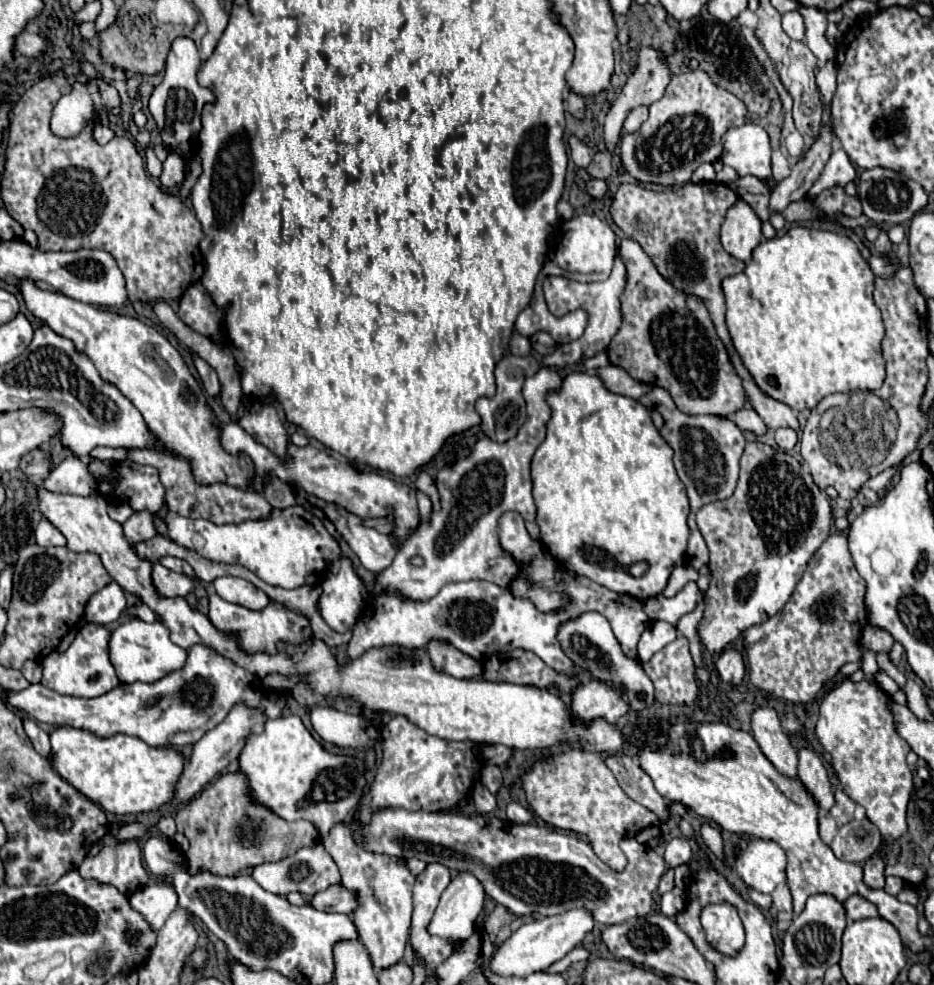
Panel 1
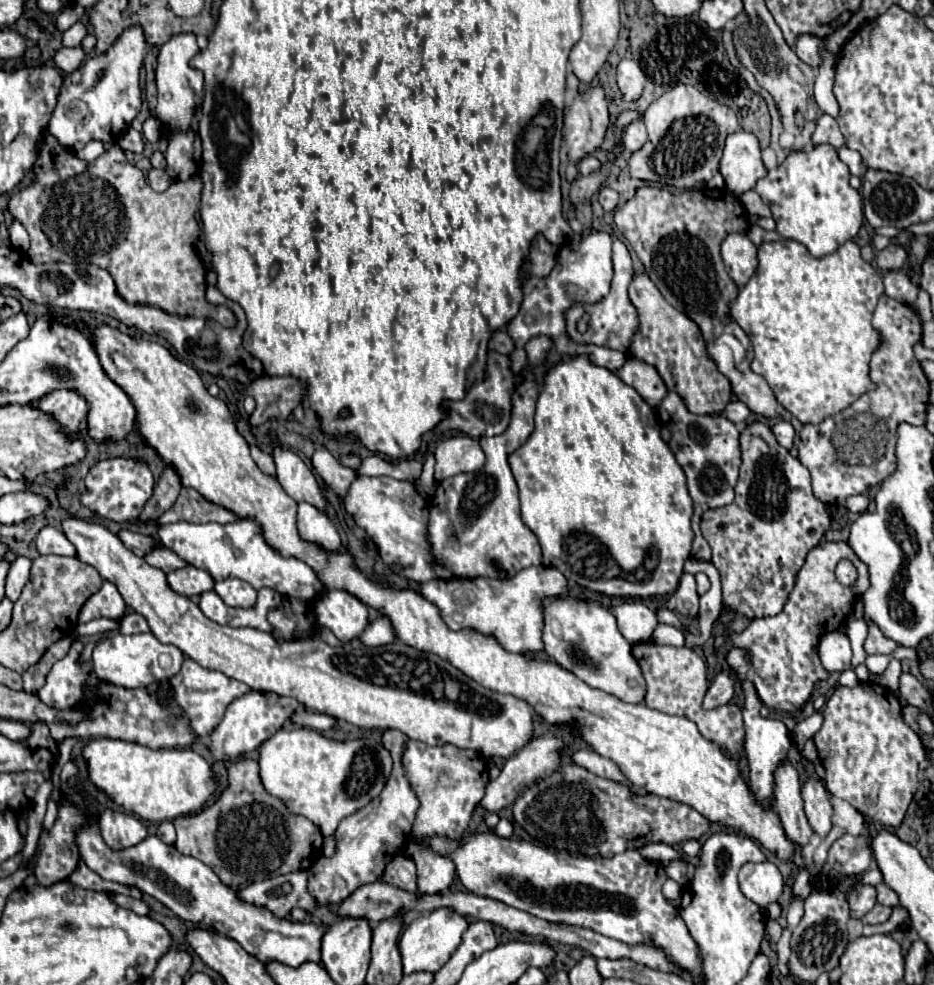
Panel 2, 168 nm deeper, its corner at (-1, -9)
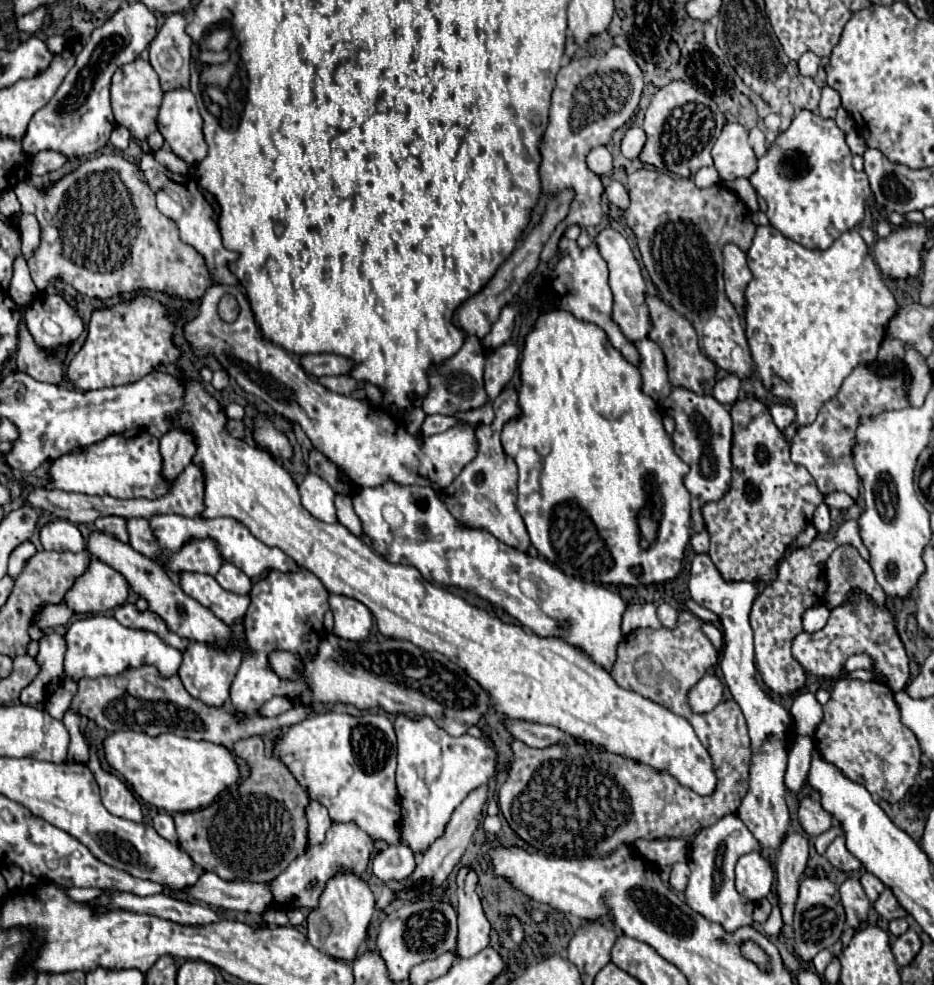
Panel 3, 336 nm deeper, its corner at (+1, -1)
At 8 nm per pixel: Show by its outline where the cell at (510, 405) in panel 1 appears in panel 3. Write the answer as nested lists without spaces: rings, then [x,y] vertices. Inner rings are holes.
[[[468,335],[464,347],[454,357],[446,359],[438,371],[430,373],[430,391],[422,399],[422,411],[426,415],[454,415],[458,411],[484,407],[490,401],[484,389],[484,365],[486,365],[486,351],[480,339]]]

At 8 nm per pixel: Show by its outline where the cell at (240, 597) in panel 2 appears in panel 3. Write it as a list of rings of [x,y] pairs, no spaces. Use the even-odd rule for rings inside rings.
[[[224,563],[220,567],[220,571],[216,573],[216,581],[226,591],[236,593],[236,595],[248,595],[252,589],[252,581],[238,567],[232,567],[232,563]]]

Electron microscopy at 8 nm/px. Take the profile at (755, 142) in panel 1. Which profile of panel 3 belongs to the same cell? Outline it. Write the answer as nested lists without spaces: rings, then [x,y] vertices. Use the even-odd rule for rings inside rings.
[[[726,123],[722,135],[718,137],[716,145],[712,147],[714,167],[720,173],[720,181],[734,181],[738,177],[750,177],[756,171],[756,155],[748,143],[748,131],[740,123]]]

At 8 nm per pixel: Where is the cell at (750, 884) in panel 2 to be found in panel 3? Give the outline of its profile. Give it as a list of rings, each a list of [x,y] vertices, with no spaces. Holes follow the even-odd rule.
[[[746,853],[736,863],[736,891],[750,901],[764,899],[774,883],[772,863],[762,853]]]

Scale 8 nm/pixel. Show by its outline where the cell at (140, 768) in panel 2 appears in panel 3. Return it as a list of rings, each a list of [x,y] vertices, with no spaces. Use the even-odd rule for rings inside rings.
[[[118,731],[104,739],[106,761],[116,769],[132,791],[144,801],[168,813],[196,811],[208,807],[214,797],[240,777],[234,757],[226,747],[210,741],[194,741],[164,733],[148,737],[138,731]]]

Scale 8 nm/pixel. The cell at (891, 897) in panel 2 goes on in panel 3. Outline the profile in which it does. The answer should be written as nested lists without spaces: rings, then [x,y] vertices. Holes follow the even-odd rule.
[[[866,871],[862,877],[860,877],[860,883],[862,883],[862,887],[864,887],[864,891],[866,891],[866,895],[868,895],[868,899],[874,903],[880,895],[882,895],[882,891],[884,891],[884,885],[882,885],[882,881],[874,875],[874,873],[870,873],[870,871]]]

